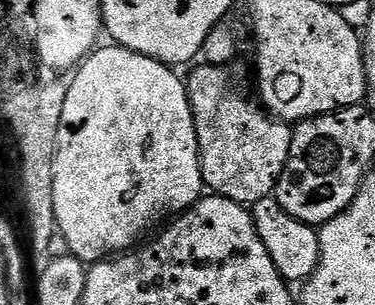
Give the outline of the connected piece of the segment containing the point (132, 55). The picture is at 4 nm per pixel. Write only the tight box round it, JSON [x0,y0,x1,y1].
[54,43,205,263]

